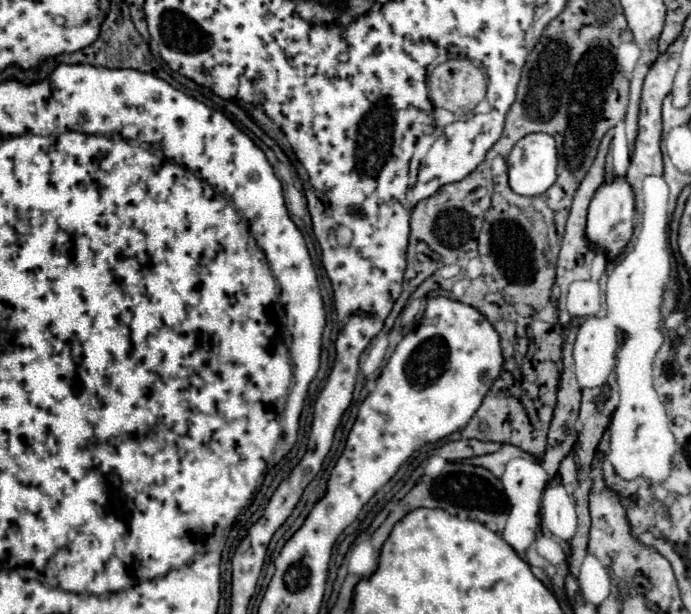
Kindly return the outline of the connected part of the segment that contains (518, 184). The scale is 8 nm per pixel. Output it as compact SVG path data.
M536 132L516 142L508 156L510 188L520 196L538 196L556 182L558 150L550 134Z

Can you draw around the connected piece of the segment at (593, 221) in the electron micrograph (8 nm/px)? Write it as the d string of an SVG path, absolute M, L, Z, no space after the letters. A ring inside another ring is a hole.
M616 176L610 182L604 182L588 208L588 240L592 240L592 246L596 248L604 248L608 258L614 260L628 244L628 240L632 238L632 230L636 224L636 208L634 208L634 190L630 186L630 182L626 180L626 176Z

